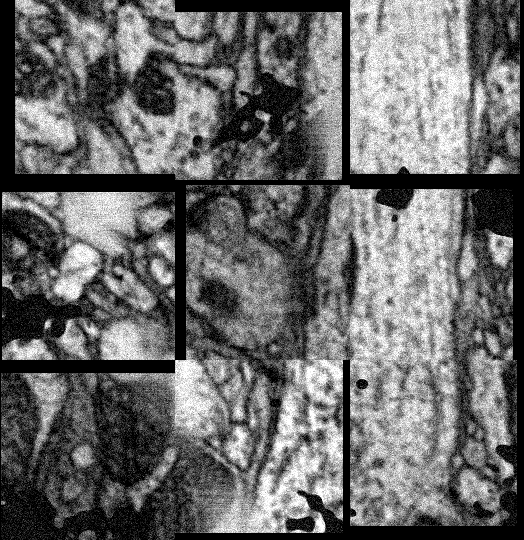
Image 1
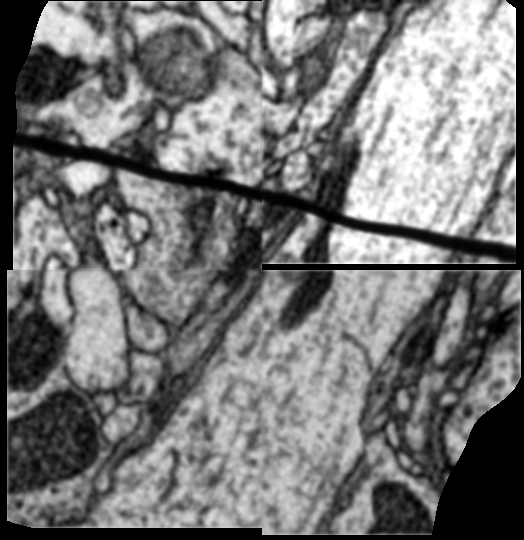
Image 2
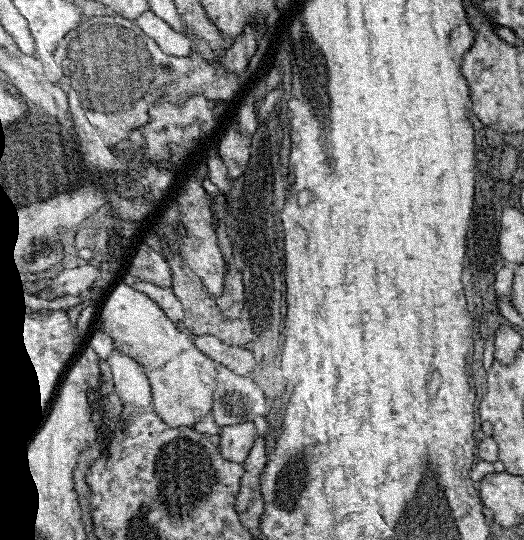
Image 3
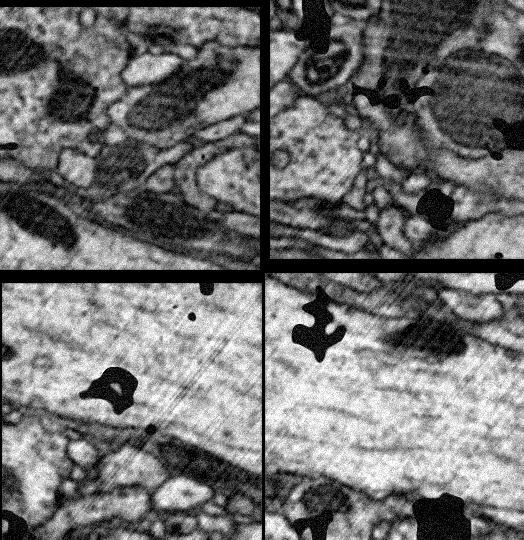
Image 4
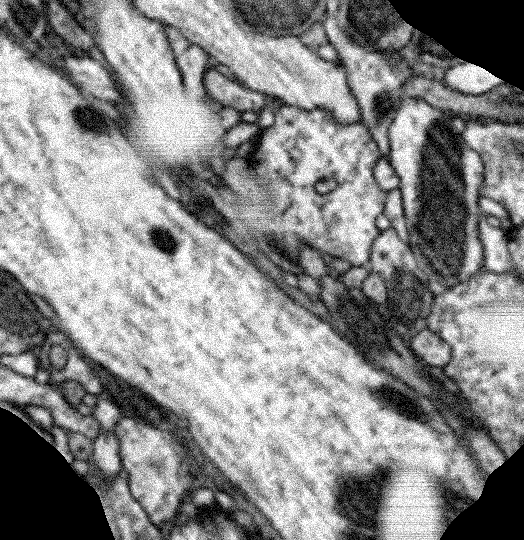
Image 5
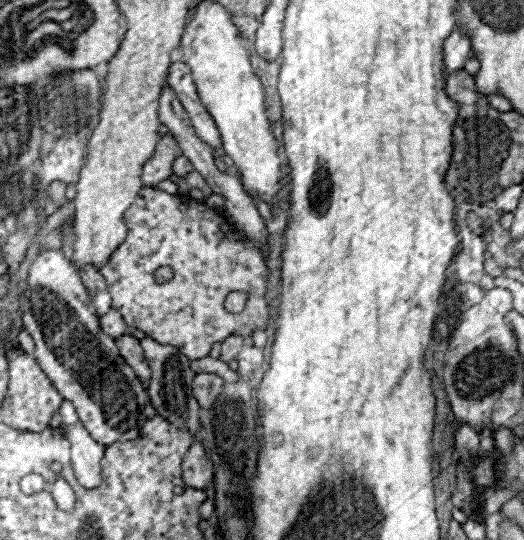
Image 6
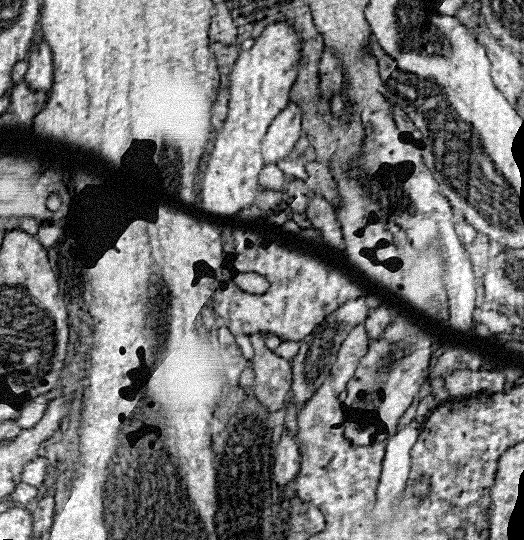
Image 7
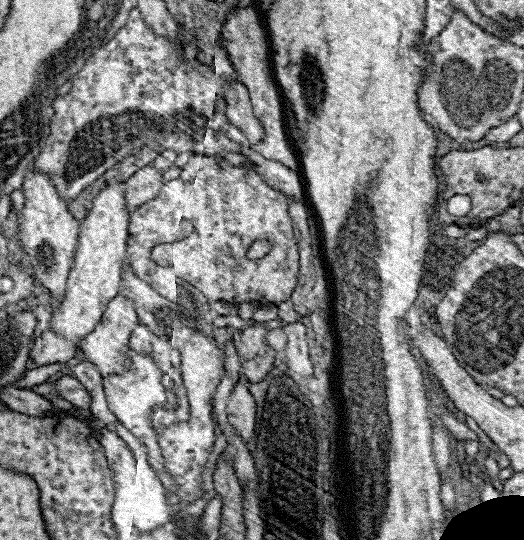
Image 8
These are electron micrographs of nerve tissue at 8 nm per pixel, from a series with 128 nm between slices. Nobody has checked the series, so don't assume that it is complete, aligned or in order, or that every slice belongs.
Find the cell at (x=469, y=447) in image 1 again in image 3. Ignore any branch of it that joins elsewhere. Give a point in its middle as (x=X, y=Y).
(x=489, y=450)

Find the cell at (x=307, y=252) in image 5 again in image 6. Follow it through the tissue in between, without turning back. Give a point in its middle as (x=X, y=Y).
(x=231, y=348)

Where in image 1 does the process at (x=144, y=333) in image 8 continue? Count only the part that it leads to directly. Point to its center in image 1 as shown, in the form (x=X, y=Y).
(x=160, y=271)

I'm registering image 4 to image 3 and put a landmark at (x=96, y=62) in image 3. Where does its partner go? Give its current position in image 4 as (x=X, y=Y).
(x=484, y=90)

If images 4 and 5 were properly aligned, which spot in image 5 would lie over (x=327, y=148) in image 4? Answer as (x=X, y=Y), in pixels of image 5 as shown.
(x=313, y=141)

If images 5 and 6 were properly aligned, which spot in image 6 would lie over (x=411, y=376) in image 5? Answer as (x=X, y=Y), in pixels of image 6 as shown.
(x=231, y=475)

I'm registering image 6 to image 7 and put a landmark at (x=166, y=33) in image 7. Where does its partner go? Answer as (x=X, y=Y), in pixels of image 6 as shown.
(x=329, y=39)

